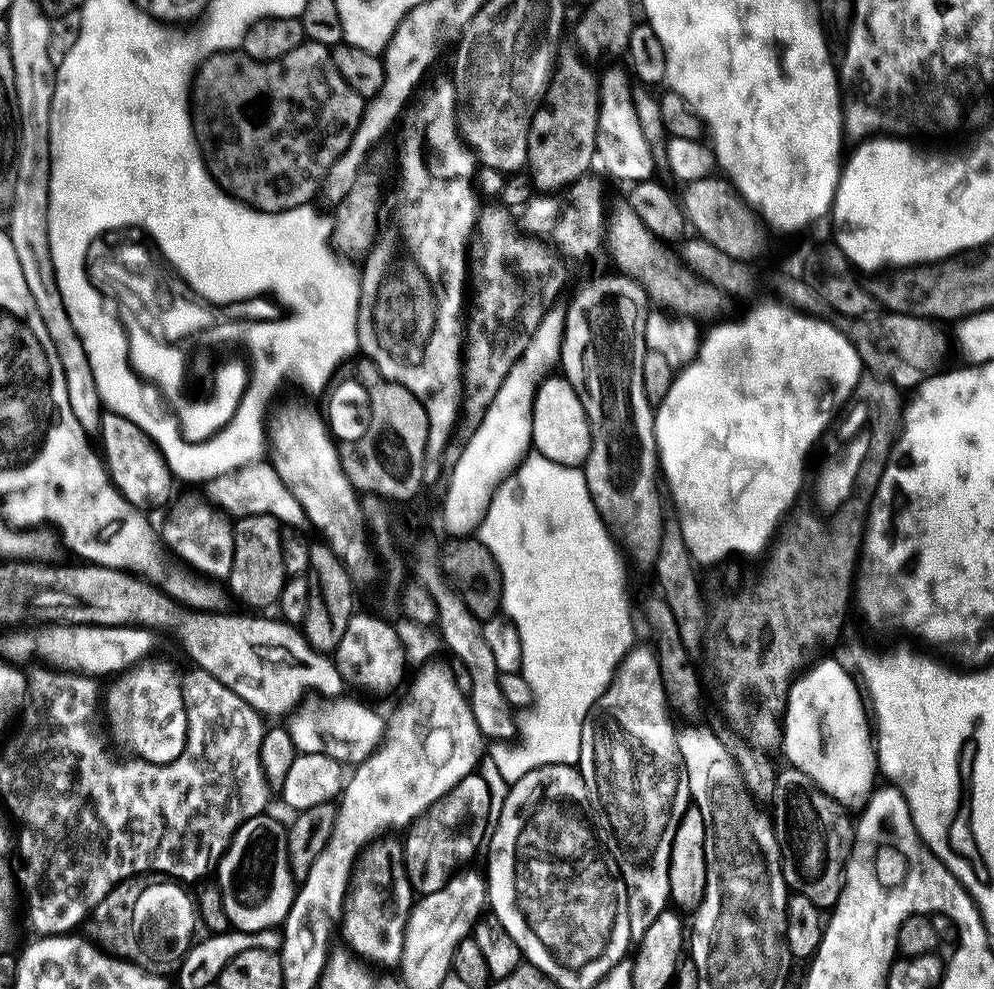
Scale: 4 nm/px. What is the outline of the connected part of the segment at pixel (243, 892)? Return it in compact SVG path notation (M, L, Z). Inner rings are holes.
M269 814L251 816L243 820L240 828L228 841L228 847L220 853L214 864L214 882L219 886L222 903L226 905L229 925L242 932L262 934L266 928L283 925L284 919L296 901L298 891L297 877L292 874L292 867L288 861L288 846L286 843L285 825L280 825Z

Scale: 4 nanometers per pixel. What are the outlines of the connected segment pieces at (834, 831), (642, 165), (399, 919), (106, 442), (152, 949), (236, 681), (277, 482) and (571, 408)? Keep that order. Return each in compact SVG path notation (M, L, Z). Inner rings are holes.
M784 766L770 784L770 799L776 807L774 823L780 843L780 869L792 892L800 892L821 910L831 909L840 896L844 866L852 850L853 817L822 791L802 770Z
M608 68L599 77L600 81L600 113L596 126L596 156L604 163L604 168L616 180L651 180L656 168L656 160L652 157L653 145L643 136L639 125L638 114L632 101L634 89L629 73L620 68Z
M399 839L387 840L370 844L356 861L344 905L342 932L344 928L345 942L357 952L355 955L361 961L392 970L400 963L404 927L414 903L414 889L406 874L403 843Z
M105 411L100 417L98 430L102 434L100 440L104 446L102 454L106 469L119 492L138 509L162 507L172 496L174 477L154 441L141 428L134 426L130 418L122 418L117 412Z
M141 874L131 876L128 880L123 880L116 884L98 902L98 906L92 908L92 915L86 921L87 935L95 943L99 944L105 952L111 952L114 956L119 956L122 960L129 960L132 964L141 966L156 966L152 964L172 964L184 959L189 948L194 943L194 937L198 929L198 913L196 905L190 892L187 892L183 883L171 878L161 878L156 874Z
M180 604L169 605L165 613L164 626L174 628L184 640L189 656L201 671L218 678L224 685L234 690L248 705L263 715L282 716L291 713L301 702L302 696L310 690L318 690L325 697L341 695L346 681L337 669L335 661L327 654L310 647L303 633L287 621L275 618L262 618L250 614L226 614L220 610L202 612L185 608Z
M266 460L250 463L235 474L215 476L209 479L205 486L205 499L234 518L268 515L292 528L297 527L296 524L305 519L304 509L294 492L277 474L273 463Z
M563 375L551 376L539 381L532 397L533 421L548 420L544 424L544 437L538 444L538 451L546 458L550 458L550 462L580 468L588 459L588 451L592 445L592 429L586 420L586 410L574 386L570 386L570 382L565 380Z

